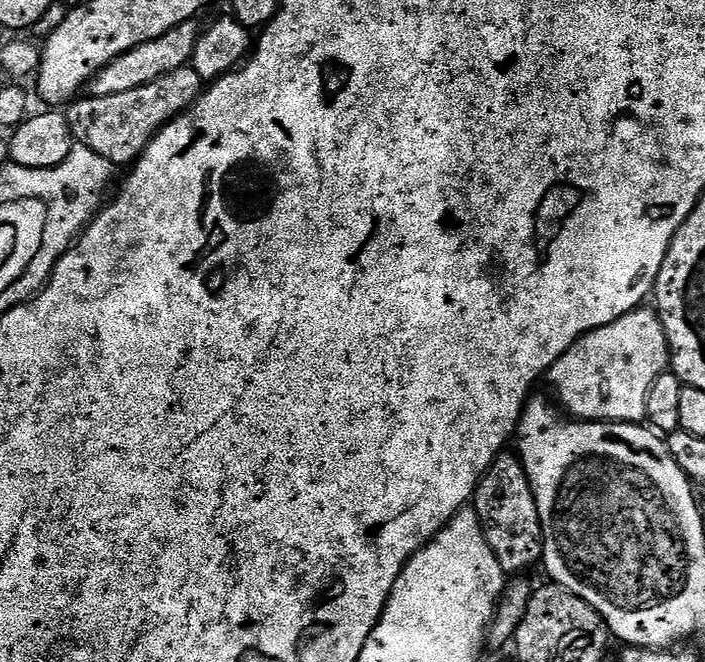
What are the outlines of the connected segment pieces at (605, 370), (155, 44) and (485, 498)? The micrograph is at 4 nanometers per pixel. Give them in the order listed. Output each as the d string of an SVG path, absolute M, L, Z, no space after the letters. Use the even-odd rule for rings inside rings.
M648 306L635 308L622 318L610 322L606 326L596 328L593 332L588 332L585 336L575 340L554 362L554 366L546 373L546 380L556 387L555 399L559 407L563 409L569 417L578 420L615 420L628 424L636 424L643 421L648 415L646 410L646 398L650 386L663 372L669 371L670 353L668 351L668 339L664 333L664 327L660 321L660 313Z
M187 20L174 30L166 30L162 38L154 38L150 42L142 42L142 46L134 46L134 50L126 50L114 62L110 62L98 74L94 74L86 85L87 95L109 96L110 94L122 94L126 90L138 90L138 86L154 82L170 70L178 70L185 67L191 61L194 54L197 36L202 31L201 25L196 20Z
M501 454L484 479L476 485L474 507L490 550L498 558L498 566L505 574L524 574L527 568L544 558L544 531L538 518L538 506L519 455Z

